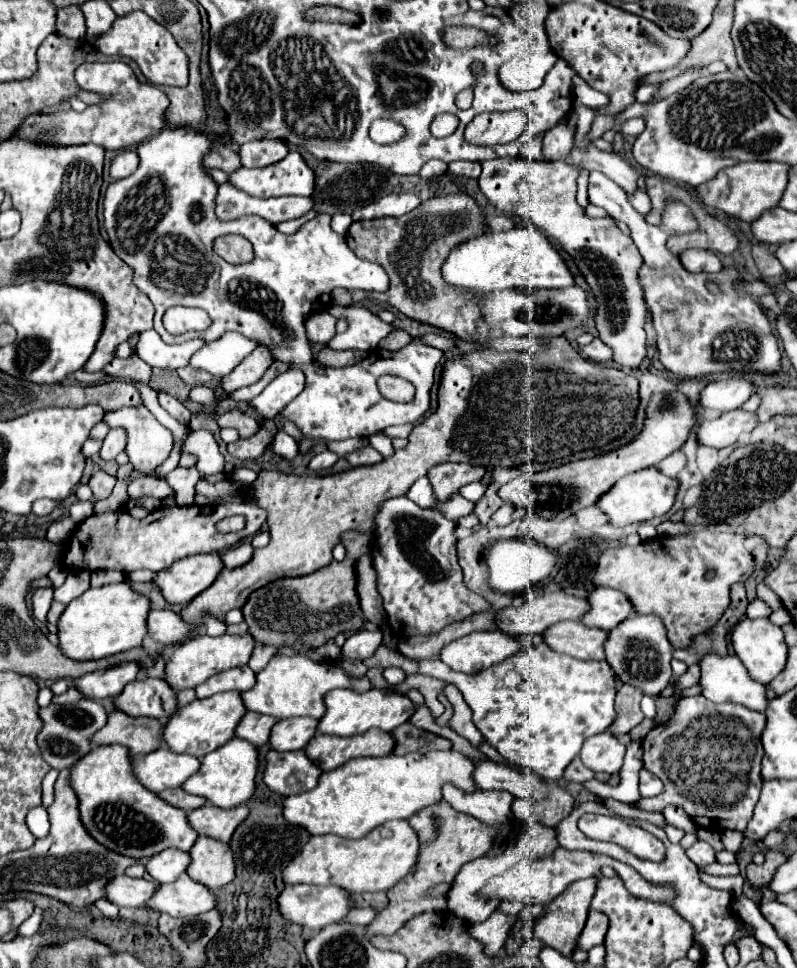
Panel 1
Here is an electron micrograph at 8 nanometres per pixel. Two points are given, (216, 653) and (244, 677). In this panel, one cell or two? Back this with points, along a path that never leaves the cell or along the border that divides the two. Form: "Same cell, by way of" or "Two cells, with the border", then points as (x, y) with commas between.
Two cells, with the border (195, 689), (196, 686), (199, 686), (208, 678), (220, 672), (248, 665)

